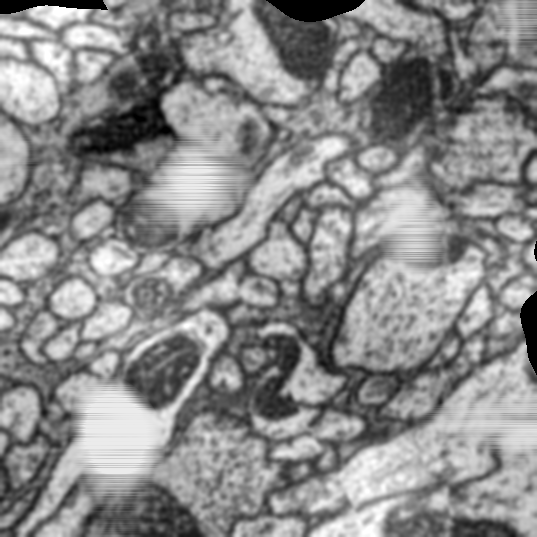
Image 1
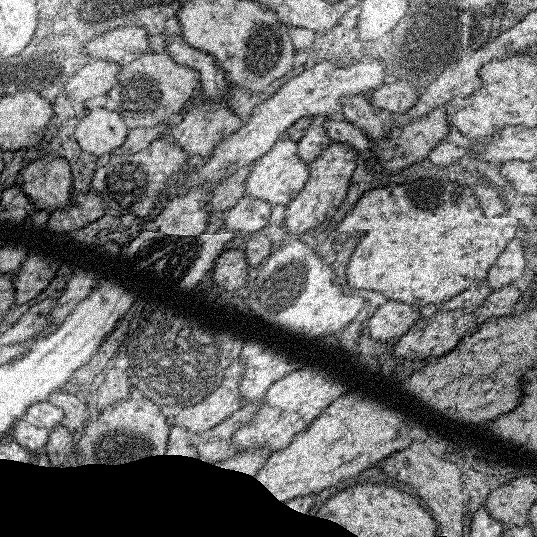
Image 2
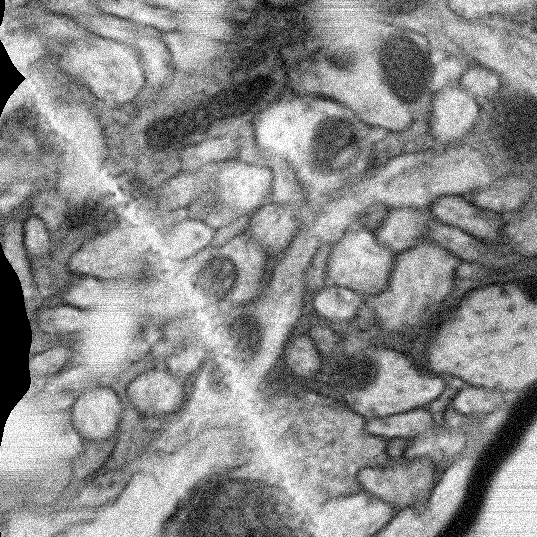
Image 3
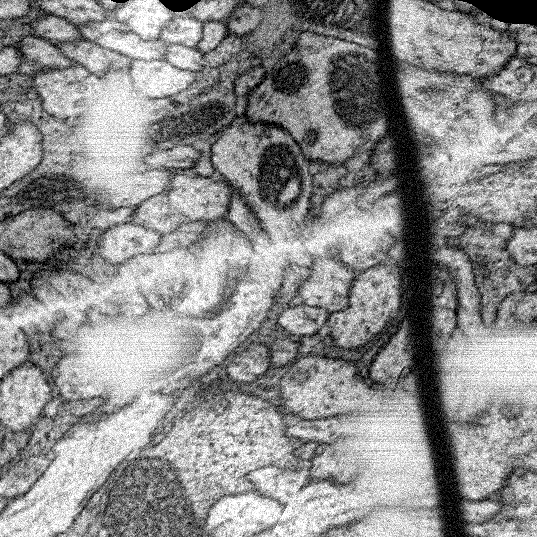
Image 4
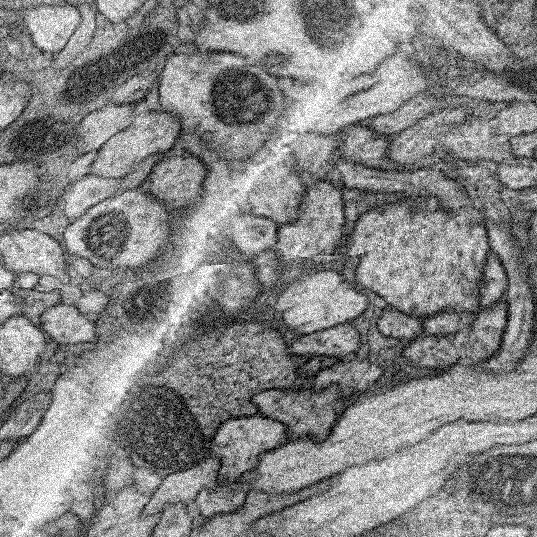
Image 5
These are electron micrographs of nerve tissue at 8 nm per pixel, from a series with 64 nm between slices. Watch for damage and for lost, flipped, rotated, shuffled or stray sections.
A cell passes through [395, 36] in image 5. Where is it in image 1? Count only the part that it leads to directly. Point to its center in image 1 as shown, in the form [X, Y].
[386, 52]

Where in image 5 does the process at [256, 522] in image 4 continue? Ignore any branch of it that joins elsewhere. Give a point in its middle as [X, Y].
[240, 441]

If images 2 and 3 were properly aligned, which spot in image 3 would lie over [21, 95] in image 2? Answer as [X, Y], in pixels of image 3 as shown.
[115, 229]

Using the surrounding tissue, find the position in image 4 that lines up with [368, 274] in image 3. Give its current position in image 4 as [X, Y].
[333, 295]

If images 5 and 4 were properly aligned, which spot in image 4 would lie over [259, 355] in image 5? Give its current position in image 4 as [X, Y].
[261, 430]

